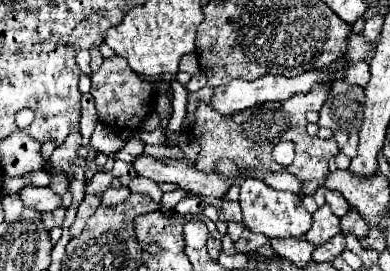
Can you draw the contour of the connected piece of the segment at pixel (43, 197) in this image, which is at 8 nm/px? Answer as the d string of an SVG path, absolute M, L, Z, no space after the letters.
M35 186L23 188L21 200L25 206L31 206L41 212L51 212L51 210L59 208L59 204L61 204L61 196L55 196L55 192L51 192L51 188L35 188Z

